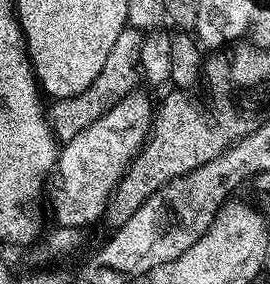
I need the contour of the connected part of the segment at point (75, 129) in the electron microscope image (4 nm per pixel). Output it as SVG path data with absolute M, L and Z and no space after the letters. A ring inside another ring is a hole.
M126 26L125 31L119 33L114 47L111 48L111 54L107 57L107 62L103 64L103 69L99 69L99 77L95 77L95 81L91 81L91 85L87 85L87 89L83 89L83 93L79 93L75 97L58 99L52 104L53 107L48 108L49 125L53 128L53 133L58 140L66 141L75 137L77 133L82 133L92 122L107 114L121 99L138 90L137 79L139 83L139 76L142 74L142 40L142 32Z

